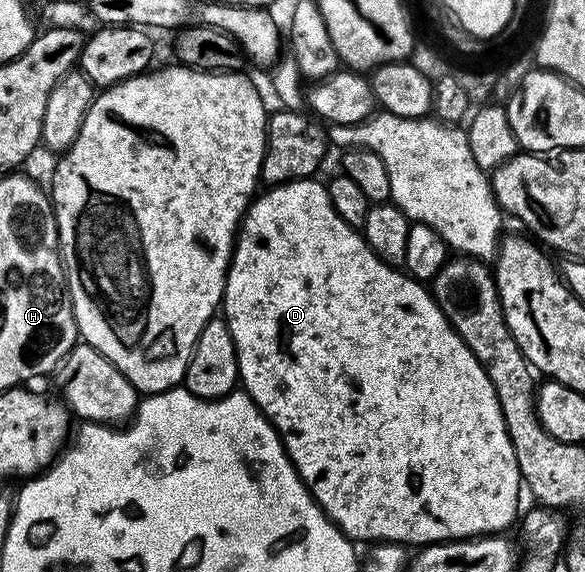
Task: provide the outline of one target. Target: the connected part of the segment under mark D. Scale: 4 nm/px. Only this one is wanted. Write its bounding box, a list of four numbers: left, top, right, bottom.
[223,179,523,547]

